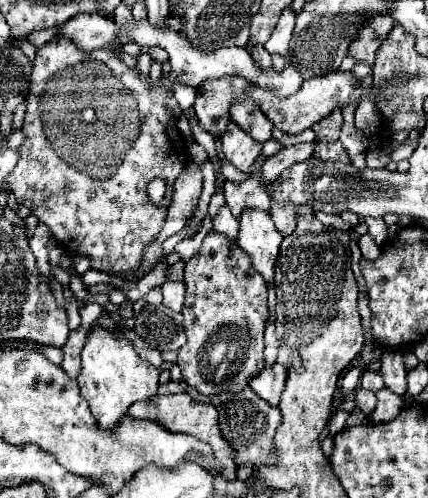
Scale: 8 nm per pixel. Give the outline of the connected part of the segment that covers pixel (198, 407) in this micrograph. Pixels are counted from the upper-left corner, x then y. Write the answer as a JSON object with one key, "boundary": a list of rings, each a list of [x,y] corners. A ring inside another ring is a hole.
{"boundary":[[[171,394],[171,396],[155,396],[151,402],[145,402],[145,404],[137,402],[135,406],[131,406],[129,414],[131,414],[133,418],[139,418],[139,420],[151,420],[151,422],[157,422],[159,426],[163,426],[163,428],[169,430],[169,432],[191,434],[191,436],[199,438],[201,442],[207,442],[207,444],[213,448],[215,458],[221,462],[225,478],[227,478],[227,480],[235,480],[235,478],[237,478],[235,454],[233,454],[233,448],[229,446],[229,442],[225,442],[225,438],[221,436],[215,406],[207,406],[207,404],[195,402],[189,394]]]}

